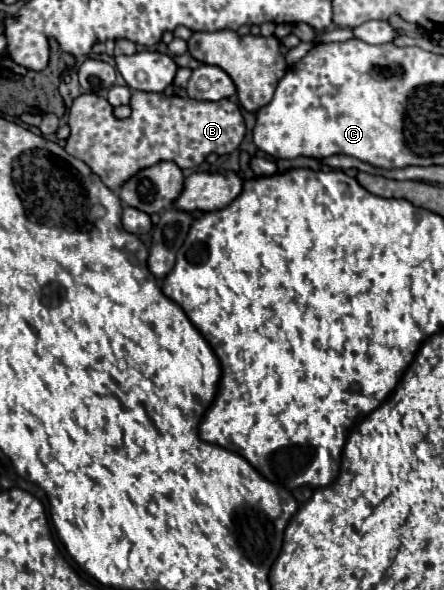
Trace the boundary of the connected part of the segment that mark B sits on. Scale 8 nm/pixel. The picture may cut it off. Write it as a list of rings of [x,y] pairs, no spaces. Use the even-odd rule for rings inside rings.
[[[169,85],[165,91],[161,93],[143,93],[143,91],[133,91],[131,97],[131,117],[129,119],[117,119],[113,115],[113,107],[107,103],[107,99],[95,95],[95,93],[85,93],[79,95],[69,111],[69,127],[71,127],[71,135],[67,139],[65,151],[81,161],[85,161],[93,173],[97,173],[101,177],[101,181],[117,191],[131,175],[135,175],[139,169],[143,167],[151,167],[159,161],[173,161],[177,163],[181,169],[185,167],[197,167],[201,165],[211,153],[217,155],[225,155],[225,153],[233,153],[243,137],[245,137],[245,121],[241,117],[239,107],[229,101],[229,99],[221,99],[221,101],[195,101],[187,95],[185,89],[177,87],[177,85]],[[121,133],[129,133],[129,139],[121,139]]]

